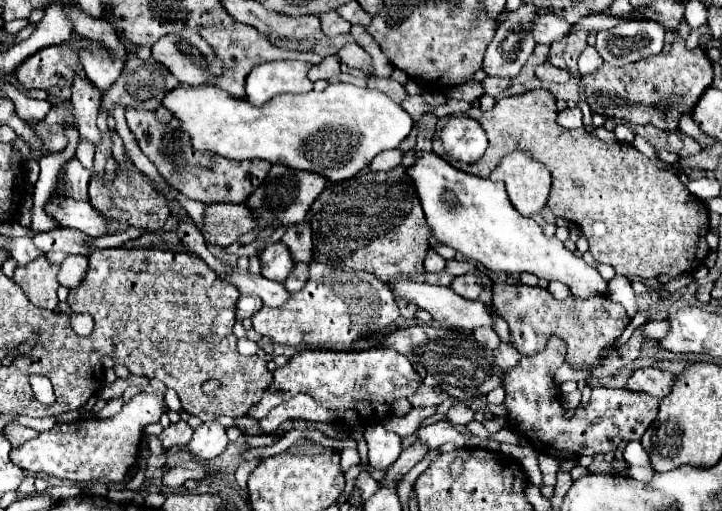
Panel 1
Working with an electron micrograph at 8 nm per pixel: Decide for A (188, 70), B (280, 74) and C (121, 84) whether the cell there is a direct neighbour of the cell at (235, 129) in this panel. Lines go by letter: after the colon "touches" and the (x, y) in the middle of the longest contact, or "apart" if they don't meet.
A: touches (192, 85)
B: touches (275, 96)
C: touches (169, 92)

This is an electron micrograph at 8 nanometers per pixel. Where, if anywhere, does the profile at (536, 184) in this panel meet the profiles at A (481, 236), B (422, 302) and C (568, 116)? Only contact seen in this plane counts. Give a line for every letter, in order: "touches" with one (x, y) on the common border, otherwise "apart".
A: touches (509, 198)
B: apart
C: apart

